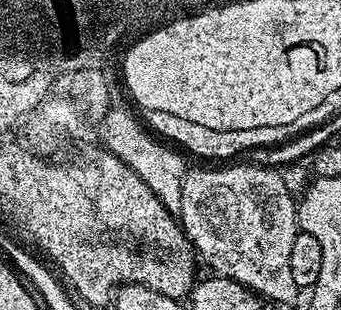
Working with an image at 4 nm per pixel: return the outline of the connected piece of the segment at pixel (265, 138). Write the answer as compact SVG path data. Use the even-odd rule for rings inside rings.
M137 105L136 107L153 132L200 157L234 159L237 158L234 157L237 153L242 153L245 149L258 149L261 145L266 145L270 154L264 158L265 164L282 167L288 161L285 153L286 136L296 129L295 121L278 121L278 125L245 125L243 129L218 129L218 125L202 125L202 121L190 121L190 117L182 117L182 113L170 113L170 109L154 109L154 105Z

